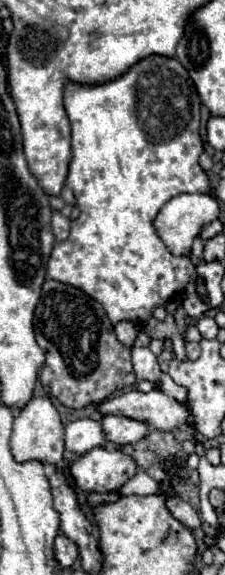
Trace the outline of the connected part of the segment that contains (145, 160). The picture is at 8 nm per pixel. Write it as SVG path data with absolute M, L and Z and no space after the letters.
M147 56L141 58L137 64L133 64L125 74L121 74L119 78L101 82L101 84L79 84L79 82L65 82L65 110L67 116L71 120L71 130L73 130L73 156L71 156L71 164L69 164L69 174L67 174L67 186L73 190L75 200L77 200L77 208L81 210L79 218L71 222L71 234L65 242L55 244L49 264L47 264L47 274L63 284L71 284L75 288L81 288L85 294L89 294L91 298L95 298L97 302L103 304L103 308L107 310L107 316L113 324L121 322L121 320L131 320L131 322L145 322L151 318L151 310L155 306L165 306L167 300L171 300L177 292L183 292L189 276L195 272L195 264L191 262L191 258L175 258L167 246L163 244L163 240L157 236L155 228L153 228L153 220L159 212L159 208L169 202L173 196L183 194L183 192L209 192L209 178L205 176L205 172L199 166L199 154L203 152L203 140L199 134L199 108L201 108L201 100L199 94L195 90L195 84L191 82L187 70L181 66L181 62L177 58L167 58L167 56Z

